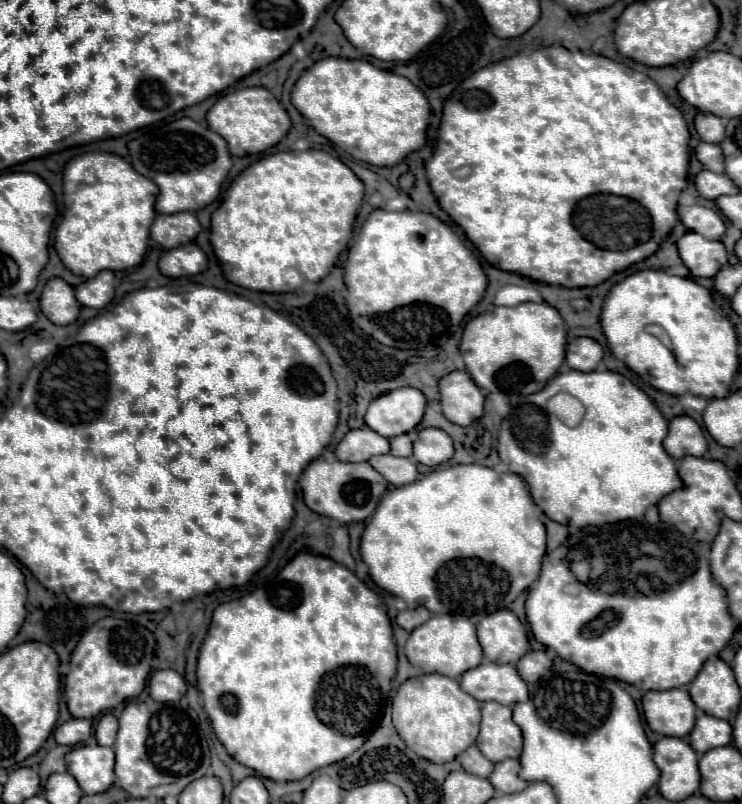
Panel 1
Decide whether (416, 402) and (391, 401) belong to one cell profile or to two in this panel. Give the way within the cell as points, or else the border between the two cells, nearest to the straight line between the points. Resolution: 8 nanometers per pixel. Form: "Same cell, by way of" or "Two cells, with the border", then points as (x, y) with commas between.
Same cell, by way of (403, 398)

